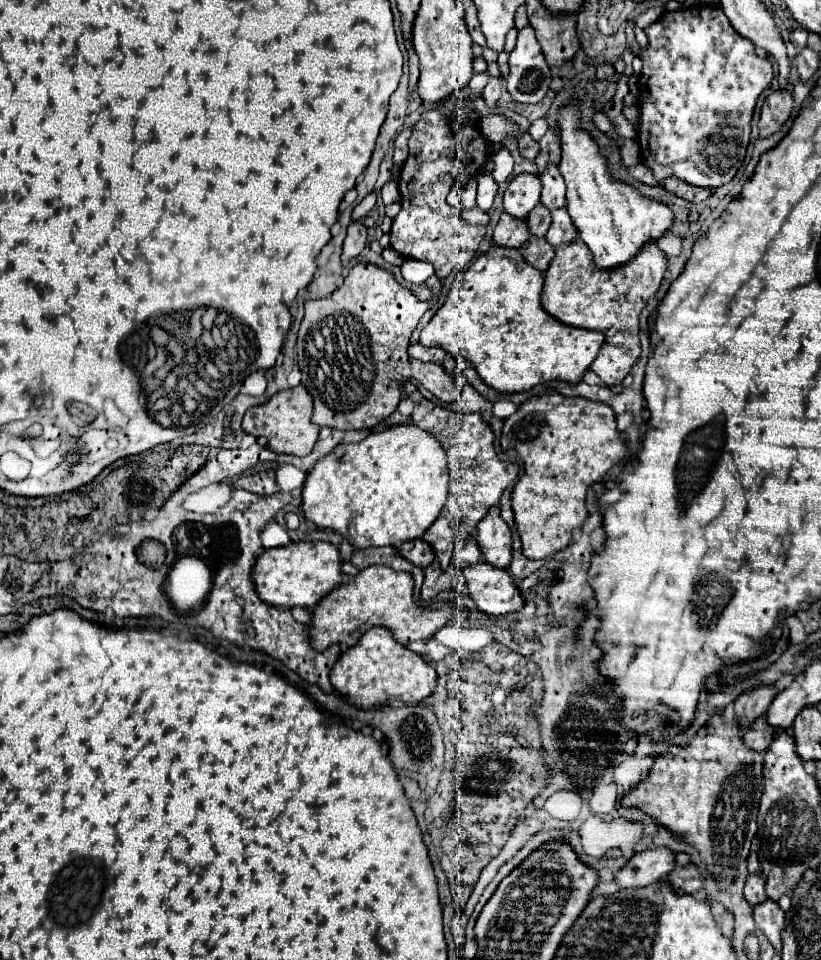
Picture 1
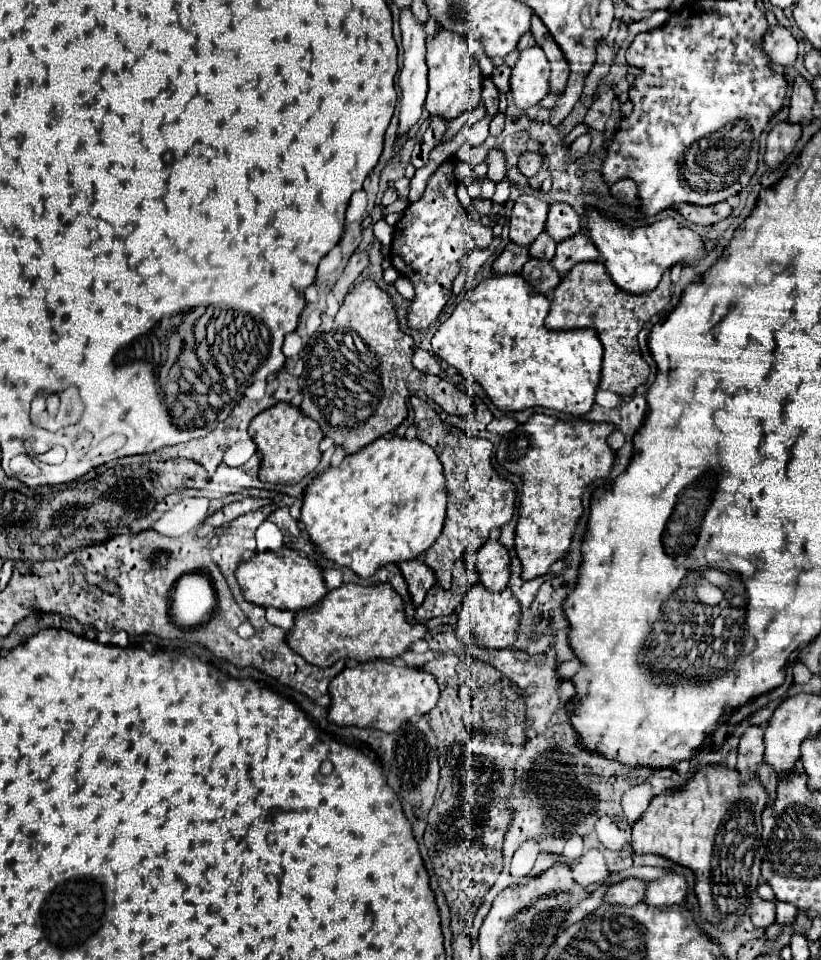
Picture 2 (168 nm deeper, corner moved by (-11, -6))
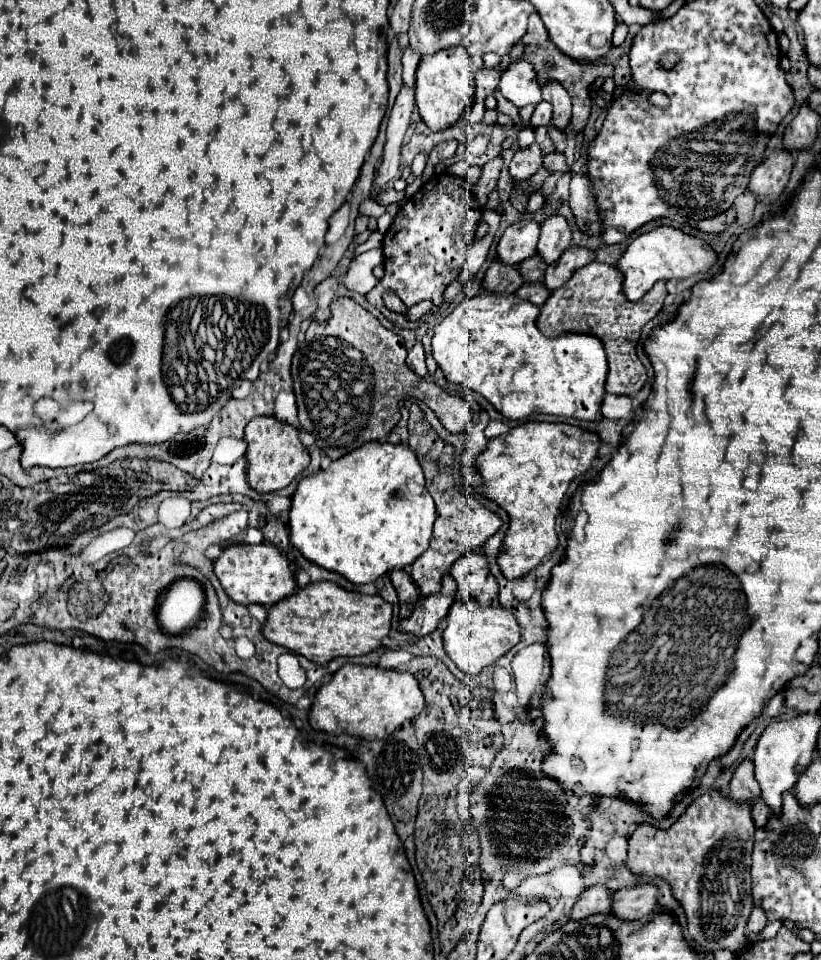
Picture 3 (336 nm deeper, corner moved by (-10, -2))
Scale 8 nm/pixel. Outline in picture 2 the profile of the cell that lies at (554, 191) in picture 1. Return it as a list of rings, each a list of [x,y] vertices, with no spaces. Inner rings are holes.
[[[556,202],[548,210],[548,220],[546,220],[546,232],[554,238],[554,242],[560,242],[562,238],[568,240],[580,230],[580,216],[574,212],[572,206]]]

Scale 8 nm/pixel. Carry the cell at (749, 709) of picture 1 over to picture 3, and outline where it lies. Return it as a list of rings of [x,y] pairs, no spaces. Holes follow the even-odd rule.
[[[743,760],[737,766],[737,770],[731,778],[729,796],[733,800],[749,800],[749,802],[753,802],[759,796],[759,784],[755,780],[755,770],[753,770],[751,760]]]

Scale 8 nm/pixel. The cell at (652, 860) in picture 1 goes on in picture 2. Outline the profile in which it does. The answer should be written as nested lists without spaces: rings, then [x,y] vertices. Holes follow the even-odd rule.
[[[628,878],[628,880],[620,880],[616,884],[612,884],[606,894],[604,894],[604,902],[606,904],[618,904],[618,906],[634,906],[644,898],[644,890],[646,890],[646,882],[636,880],[636,878]]]

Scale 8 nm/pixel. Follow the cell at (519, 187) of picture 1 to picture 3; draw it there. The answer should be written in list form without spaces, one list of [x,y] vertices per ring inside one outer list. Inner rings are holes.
[[[533,220],[513,222],[497,244],[499,260],[505,264],[519,264],[525,256],[533,256],[533,252],[537,252],[539,228],[541,224]]]

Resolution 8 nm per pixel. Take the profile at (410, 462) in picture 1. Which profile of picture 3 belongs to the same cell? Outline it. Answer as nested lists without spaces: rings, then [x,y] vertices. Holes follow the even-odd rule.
[[[367,442],[361,448],[355,448],[353,452],[345,454],[343,458],[331,462],[331,466],[327,470],[319,470],[313,476],[307,476],[299,482],[293,500],[291,500],[291,512],[289,512],[289,528],[291,528],[291,544],[295,548],[301,550],[301,554],[319,564],[321,568],[333,570],[343,574],[347,580],[351,580],[353,584],[367,584],[377,580],[381,574],[393,570],[393,568],[407,568],[409,564],[413,564],[413,560],[417,560],[417,556],[421,556],[425,552],[425,548],[429,546],[429,538],[433,534],[433,522],[435,522],[435,502],[431,498],[431,494],[427,492],[425,486],[425,476],[423,476],[423,468],[417,460],[417,454],[407,446],[407,444],[391,444],[391,442]]]

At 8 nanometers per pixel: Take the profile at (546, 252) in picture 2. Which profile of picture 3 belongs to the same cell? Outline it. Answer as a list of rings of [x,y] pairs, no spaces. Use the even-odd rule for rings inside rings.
[[[539,254],[527,258],[527,260],[523,260],[519,264],[519,272],[523,274],[525,282],[539,282],[539,280],[543,280],[545,268],[547,268],[547,264],[545,264],[545,260]]]

